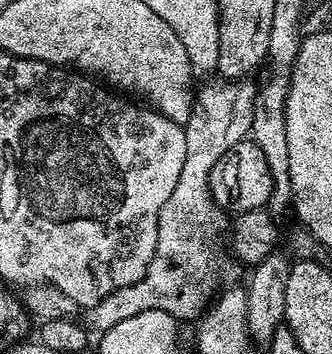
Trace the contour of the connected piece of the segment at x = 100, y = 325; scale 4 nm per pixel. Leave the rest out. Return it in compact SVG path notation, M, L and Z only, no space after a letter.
M212 80L195 91L192 99L192 111L187 122L183 123L186 132L186 164L182 164L182 172L178 172L178 184L174 184L174 192L170 192L170 200L162 204L162 212L158 216L158 238L154 248L154 256L150 260L150 268L142 280L130 284L126 288L118 288L106 300L87 307L89 331L103 332L114 324L138 316L138 312L170 312L170 316L181 320L199 319L206 307L213 301L217 293L216 285L220 282L220 262L216 259L216 237L227 231L230 226L225 211L217 206L210 192L210 172L214 164L234 144L245 141L252 132L252 117L256 107L257 83L252 80Z

